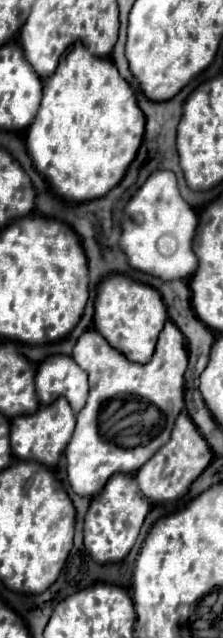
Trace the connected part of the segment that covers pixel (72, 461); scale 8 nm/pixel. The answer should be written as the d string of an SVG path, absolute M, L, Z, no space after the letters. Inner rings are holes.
M168 319L152 359L144 365L128 361L126 355L110 347L92 327L78 337L72 357L88 373L88 399L78 413L76 431L66 447L68 481L74 493L94 497L114 473L138 471L170 439L174 421L184 407L182 395L188 355L184 335ZM120 425L128 429L120 429ZM132 425L138 427L132 429Z

